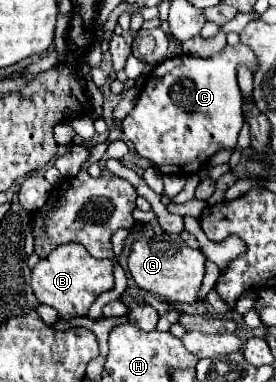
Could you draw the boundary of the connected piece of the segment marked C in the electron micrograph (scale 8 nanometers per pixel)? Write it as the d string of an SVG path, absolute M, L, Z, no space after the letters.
M239 43L239 45L235 45L235 47L227 45L221 53L213 55L213 57L207 57L207 59L195 57L195 55L175 55L175 57L169 57L169 59L161 61L159 65L155 65L153 71L149 73L147 81L145 81L143 87L141 87L137 105L135 105L133 111L123 119L123 133L125 133L125 137L133 143L137 155L149 159L161 173L167 173L167 175L183 175L183 177L187 177L187 175L193 175L193 173L197 173L199 169L203 169L203 165L205 165L205 163L211 159L211 155L217 153L219 149L235 149L239 131L241 131L241 127L243 127L243 97L241 97L241 89L239 89L239 85L237 85L237 67L239 67L239 65L245 65L245 67L249 67L251 71L255 71L255 69L259 67L257 55L255 55L247 45L243 45L243 43Z

